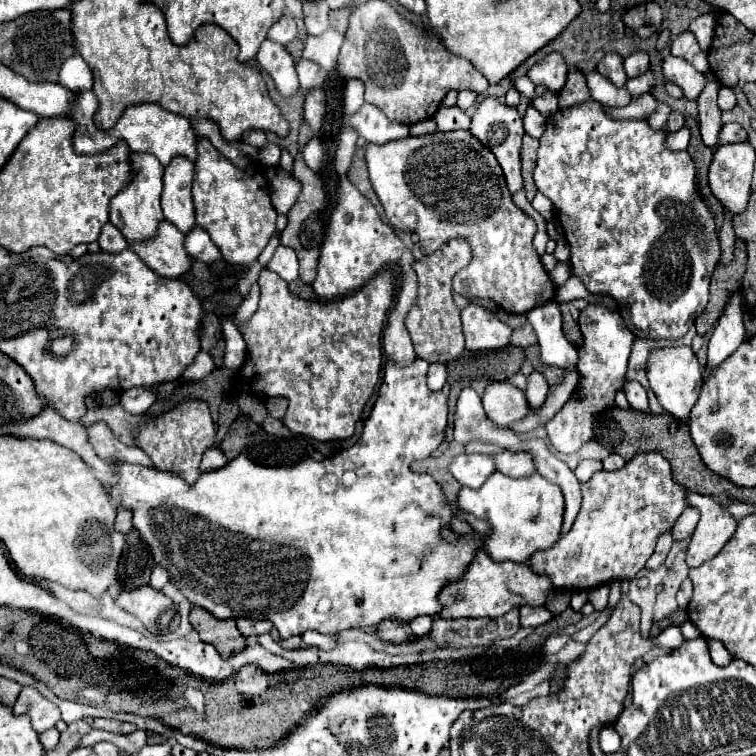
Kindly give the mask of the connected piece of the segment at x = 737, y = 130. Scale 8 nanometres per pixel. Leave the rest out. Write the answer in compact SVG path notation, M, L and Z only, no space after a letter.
M723 124L721 136L719 136L719 144L725 144L725 142L743 142L743 140L747 140L747 132L743 130L741 124Z

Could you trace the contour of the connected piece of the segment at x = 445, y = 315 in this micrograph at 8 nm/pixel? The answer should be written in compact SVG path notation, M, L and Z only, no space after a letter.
M453 238L445 242L437 252L423 256L421 260L415 260L413 270L419 280L417 300L411 306L411 310L405 316L405 326L411 334L415 354L429 362L447 362L457 358L465 350L465 340L461 332L461 318L459 308L453 302L453 290L451 280L453 276L465 268L471 260L471 248L465 238Z

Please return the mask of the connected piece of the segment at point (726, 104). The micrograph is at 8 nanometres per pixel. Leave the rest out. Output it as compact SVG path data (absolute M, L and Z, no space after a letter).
M723 86L721 92L719 92L719 100L717 102L719 102L719 108L721 110L733 110L735 104L737 104L737 98L735 98L735 94L733 94L731 88Z

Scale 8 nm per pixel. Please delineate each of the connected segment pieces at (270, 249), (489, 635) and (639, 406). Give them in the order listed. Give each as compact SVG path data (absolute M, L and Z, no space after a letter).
M275 234L275 236L271 238L271 242L269 242L269 244L267 244L267 248L263 250L263 254L257 258L257 260L259 260L259 264L261 264L263 268L265 268L265 266L267 266L267 262L271 260L271 256L273 256L273 252L275 252L275 248L277 248L277 246L279 246L279 234Z
M513 608L497 620L489 618L461 618L461 620L443 620L433 616L431 638L449 648L473 648L487 646L497 638L513 636L519 630L519 610Z
M627 382L625 384L625 394L627 394L627 400L631 404L631 408L639 410L639 412L647 412L649 410L649 404L647 404L647 392L641 384L637 382Z

